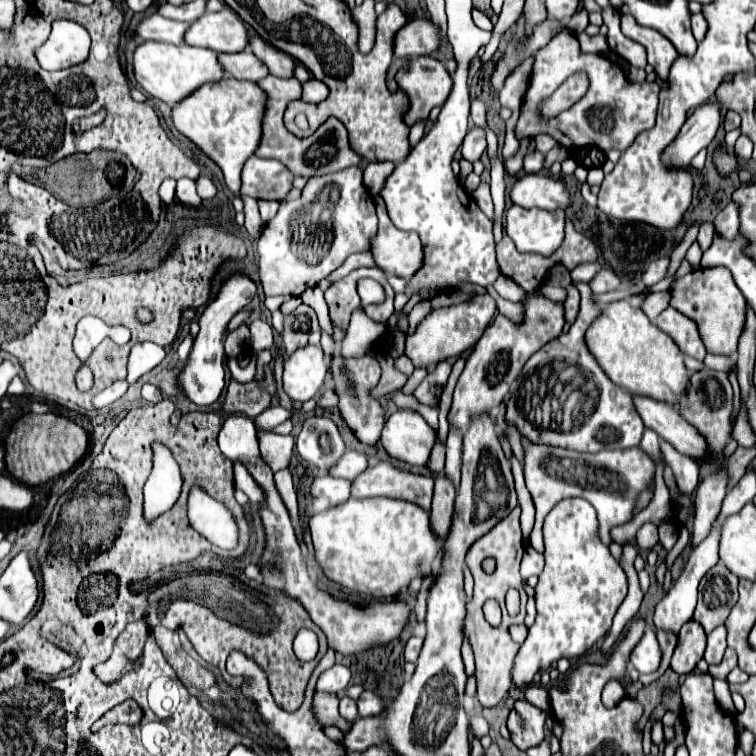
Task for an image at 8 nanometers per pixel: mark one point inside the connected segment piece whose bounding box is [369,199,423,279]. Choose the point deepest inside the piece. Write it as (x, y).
(396, 252)

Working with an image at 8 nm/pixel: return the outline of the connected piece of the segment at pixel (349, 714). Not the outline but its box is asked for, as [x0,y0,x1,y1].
[339,697,357,721]

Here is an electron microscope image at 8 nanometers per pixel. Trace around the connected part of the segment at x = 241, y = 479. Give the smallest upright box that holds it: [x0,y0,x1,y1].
[233,463,265,505]

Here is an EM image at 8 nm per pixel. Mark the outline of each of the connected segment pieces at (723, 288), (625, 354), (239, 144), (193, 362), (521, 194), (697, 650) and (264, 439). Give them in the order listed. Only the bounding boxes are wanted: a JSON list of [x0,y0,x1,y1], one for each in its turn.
[[671,266,747,355],[585,299,689,405],[171,77,265,191],[179,275,257,405],[509,173,569,211],[671,621,707,675],[259,429,293,469]]

